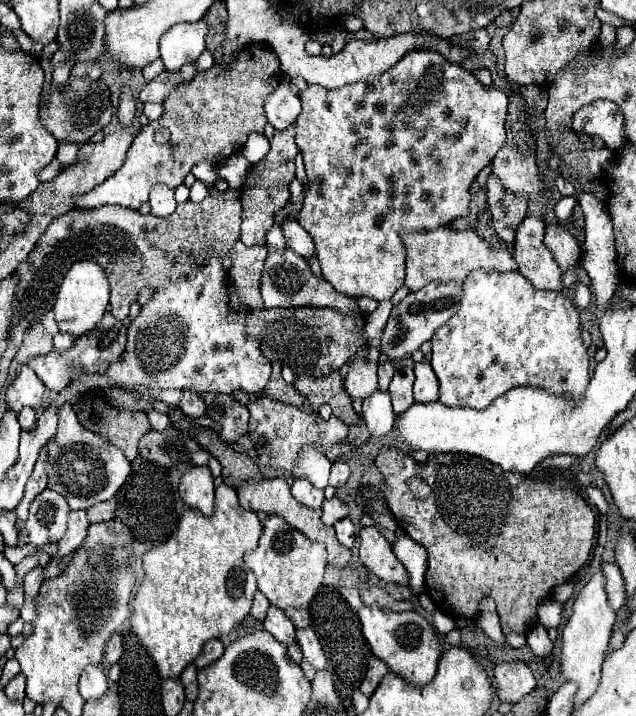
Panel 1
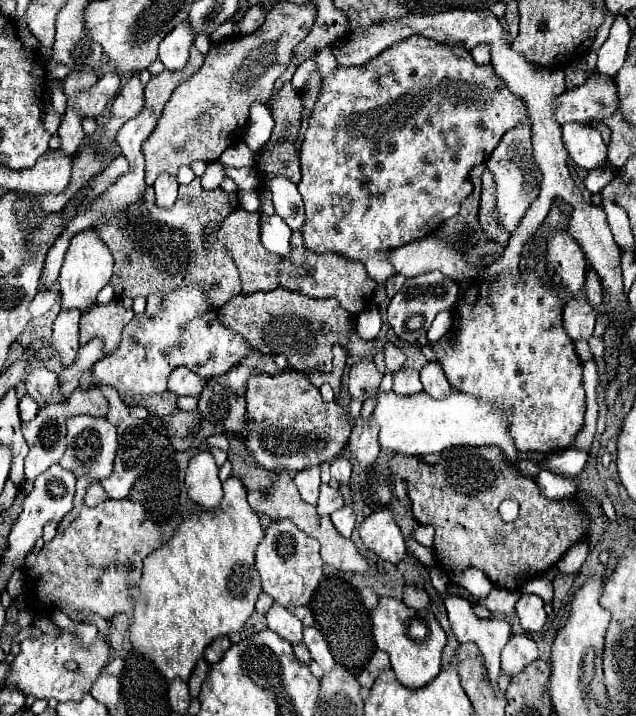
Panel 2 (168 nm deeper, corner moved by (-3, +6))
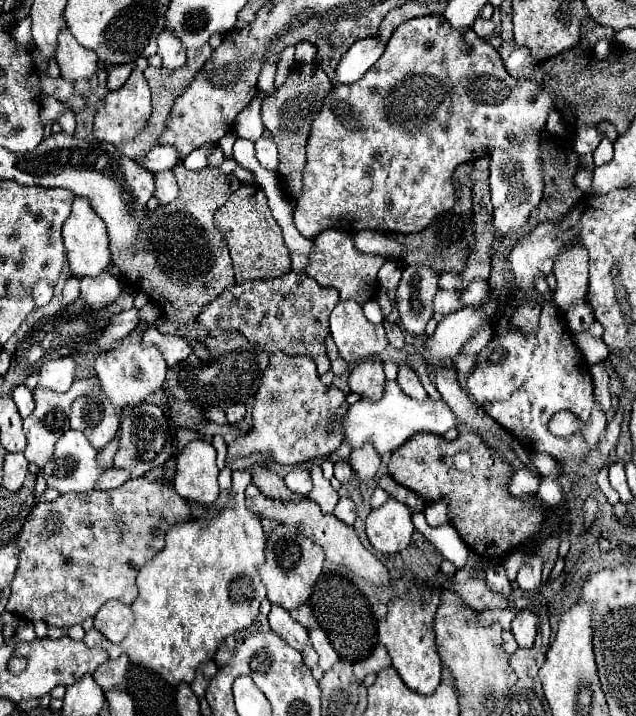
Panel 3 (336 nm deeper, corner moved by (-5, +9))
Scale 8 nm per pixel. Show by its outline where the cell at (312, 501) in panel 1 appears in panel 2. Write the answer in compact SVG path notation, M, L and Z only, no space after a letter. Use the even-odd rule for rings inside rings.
M313 466L313 468L307 468L307 470L299 470L293 478L301 498L309 504L315 504L317 502L317 496L319 496L319 466Z

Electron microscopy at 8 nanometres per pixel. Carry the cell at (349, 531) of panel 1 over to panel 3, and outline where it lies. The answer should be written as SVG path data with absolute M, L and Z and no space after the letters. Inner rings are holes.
M339 499L333 515L335 515L337 519L341 519L343 523L353 525L353 521L355 521L355 517L357 517L357 515L355 515L355 503L353 503L351 499Z

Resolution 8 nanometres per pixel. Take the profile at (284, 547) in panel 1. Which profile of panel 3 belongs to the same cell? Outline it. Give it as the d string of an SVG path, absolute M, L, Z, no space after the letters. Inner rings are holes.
M279 525L267 539L265 545L265 565L259 569L261 579L267 587L267 599L283 609L291 611L307 603L313 593L313 585L321 575L321 565L325 561L325 551L311 539L303 537L295 527Z

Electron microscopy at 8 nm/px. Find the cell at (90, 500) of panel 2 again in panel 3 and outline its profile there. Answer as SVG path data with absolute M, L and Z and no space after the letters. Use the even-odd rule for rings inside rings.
M107 469L101 479L97 481L97 487L99 491L111 491L111 489L117 489L119 485L123 485L125 481L129 479L129 471L121 471L121 469Z

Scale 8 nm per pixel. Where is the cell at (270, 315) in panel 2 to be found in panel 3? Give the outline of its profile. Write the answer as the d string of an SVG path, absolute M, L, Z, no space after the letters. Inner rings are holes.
M291 271L275 279L245 281L243 285L225 289L211 305L203 308L199 325L211 333L217 333L217 329L219 333L239 331L267 353L285 351L287 355L307 355L315 361L317 373L325 375L331 369L325 337L329 333L329 315L337 303L337 289L319 287L311 277Z

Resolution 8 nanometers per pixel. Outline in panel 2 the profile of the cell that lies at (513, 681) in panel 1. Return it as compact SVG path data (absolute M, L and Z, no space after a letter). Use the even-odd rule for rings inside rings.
M513 634L501 652L501 668L513 676L537 658L539 654L535 640L531 640L527 634Z

